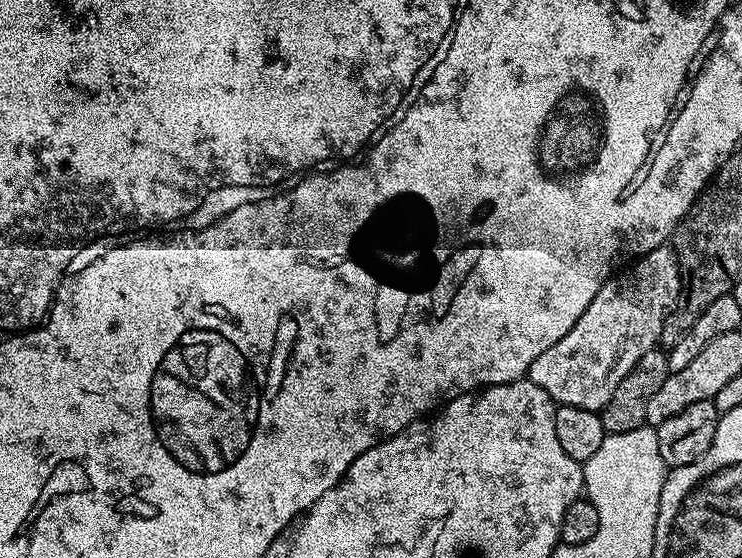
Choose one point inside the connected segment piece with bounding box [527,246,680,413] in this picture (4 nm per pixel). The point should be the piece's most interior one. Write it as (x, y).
(625, 320)

